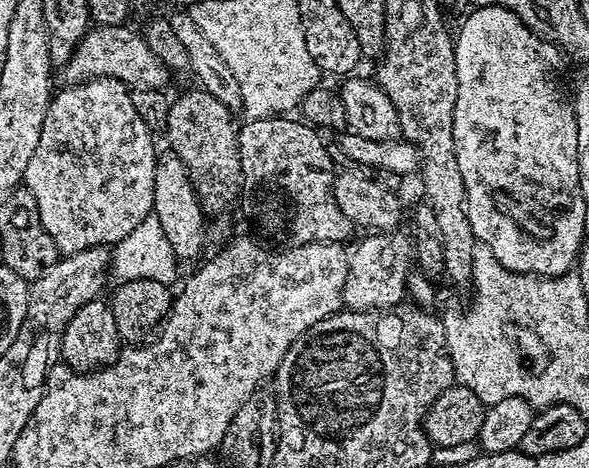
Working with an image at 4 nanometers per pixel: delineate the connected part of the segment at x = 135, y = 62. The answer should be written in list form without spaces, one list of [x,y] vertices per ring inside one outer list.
[[[93,25],[82,41],[76,45],[71,58],[64,63],[62,73],[64,82],[75,84],[86,82],[89,78],[113,78],[132,90],[167,91],[170,72],[158,56],[146,44],[143,33],[139,29],[131,30],[131,25],[98,26]]]

